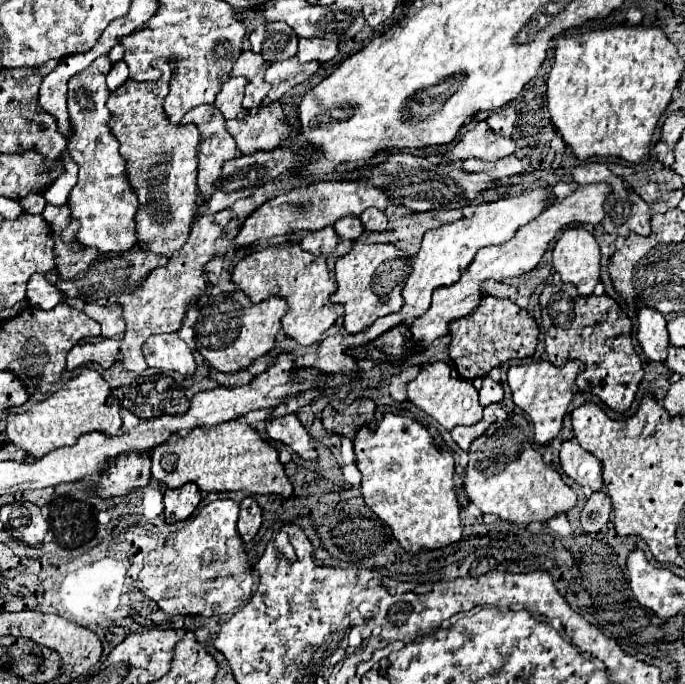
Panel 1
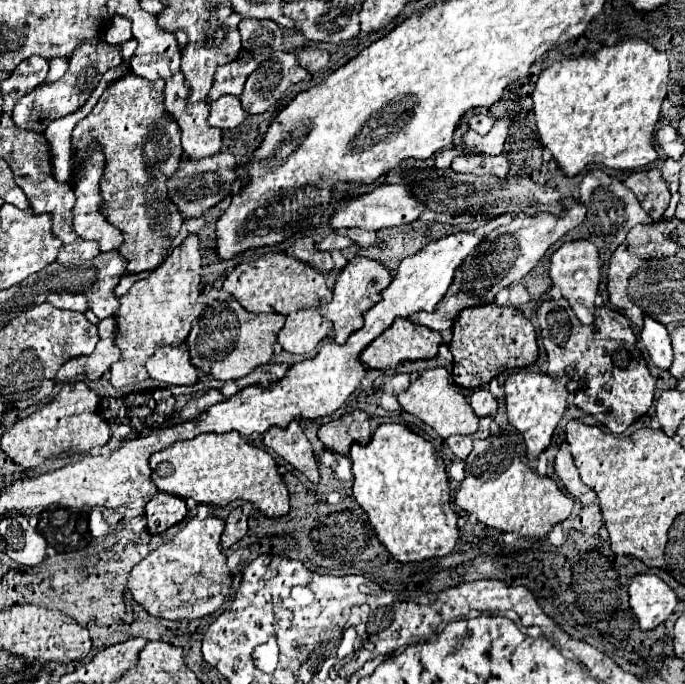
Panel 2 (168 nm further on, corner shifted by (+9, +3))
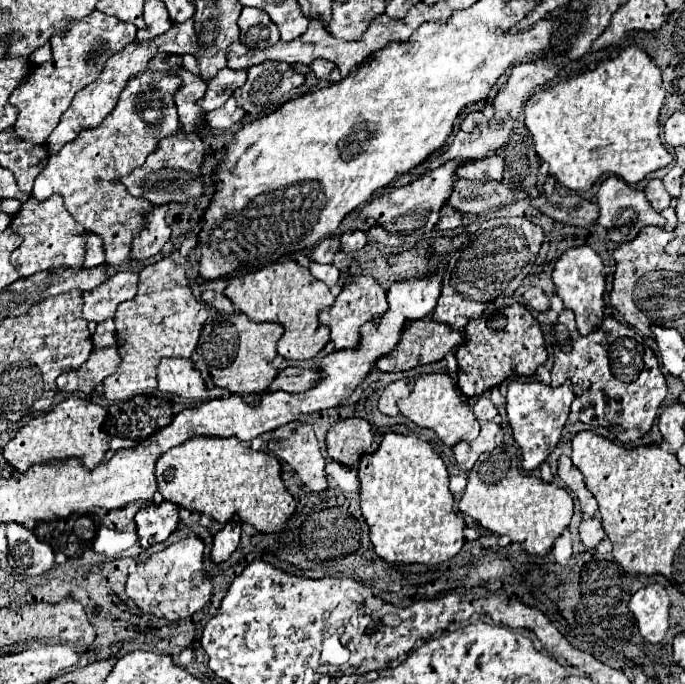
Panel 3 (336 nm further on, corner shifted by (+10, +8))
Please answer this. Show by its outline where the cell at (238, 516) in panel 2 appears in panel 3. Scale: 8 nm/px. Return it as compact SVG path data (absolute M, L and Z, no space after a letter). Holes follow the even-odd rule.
M234 517L234 521L224 525L224 529L214 535L214 545L210 551L212 563L226 561L238 547L238 541L240 541L240 521L238 517Z

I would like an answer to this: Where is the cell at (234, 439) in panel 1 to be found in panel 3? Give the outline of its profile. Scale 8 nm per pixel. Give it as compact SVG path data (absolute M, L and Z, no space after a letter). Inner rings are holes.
M194 437L166 451L156 463L158 491L166 501L188 511L210 515L222 525L234 515L242 515L242 521L250 523L258 533L284 531L296 511L296 501L286 491L280 473L280 463L274 455L252 451L248 445L238 443L236 437Z

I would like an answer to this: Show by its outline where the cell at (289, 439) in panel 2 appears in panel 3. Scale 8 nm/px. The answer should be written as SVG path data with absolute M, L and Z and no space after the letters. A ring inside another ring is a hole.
M292 421L284 427L278 427L268 443L268 449L278 459L286 461L308 489L326 489L326 459L320 453L312 425Z

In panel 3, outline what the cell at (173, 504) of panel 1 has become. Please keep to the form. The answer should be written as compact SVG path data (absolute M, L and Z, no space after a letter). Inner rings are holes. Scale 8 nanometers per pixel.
M164 501L160 505L144 507L136 513L136 533L138 543L146 549L150 545L162 543L178 525L178 505Z

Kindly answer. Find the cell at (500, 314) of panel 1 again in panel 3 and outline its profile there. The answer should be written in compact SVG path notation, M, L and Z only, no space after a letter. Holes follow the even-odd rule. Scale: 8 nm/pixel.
M512 303L500 309L498 313L506 319L506 327L502 331L490 329L486 315L468 321L468 325L464 327L466 343L456 349L456 359L458 359L458 387L466 397L482 395L514 375L518 377L534 375L536 369L548 359L542 329L524 305Z

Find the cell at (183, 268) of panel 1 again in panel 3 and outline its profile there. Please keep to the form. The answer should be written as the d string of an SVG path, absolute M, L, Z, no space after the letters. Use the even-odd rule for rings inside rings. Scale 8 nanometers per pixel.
M172 253L168 259L160 259L154 265L146 265L140 271L140 283L138 283L138 295L132 301L124 301L118 305L114 323L116 323L116 337L118 337L118 353L120 353L120 367L118 373L110 375L102 387L104 387L104 397L110 401L126 401L134 395L140 395L146 389L156 389L156 375L158 375L158 365L164 357L182 357L190 359L192 353L198 347L198 339L202 333L202 327L208 319L208 309L202 301L196 301L186 279L186 259L174 259L176 253Z

